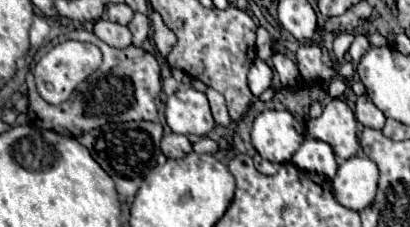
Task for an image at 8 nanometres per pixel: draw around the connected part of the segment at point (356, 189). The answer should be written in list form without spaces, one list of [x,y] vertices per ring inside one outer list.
[[[350,157],[340,163],[336,177],[332,179],[332,191],[340,205],[362,211],[376,195],[378,167],[368,157]]]

